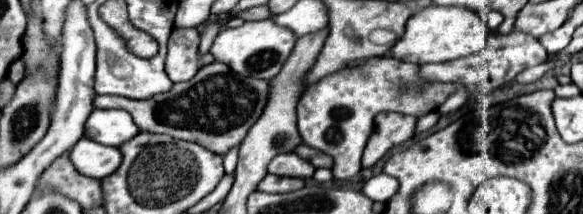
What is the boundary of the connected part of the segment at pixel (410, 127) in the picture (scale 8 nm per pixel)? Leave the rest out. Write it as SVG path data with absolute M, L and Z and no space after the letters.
M380 113L376 117L376 129L364 149L362 167L372 167L380 161L392 147L412 139L416 119L402 113Z

